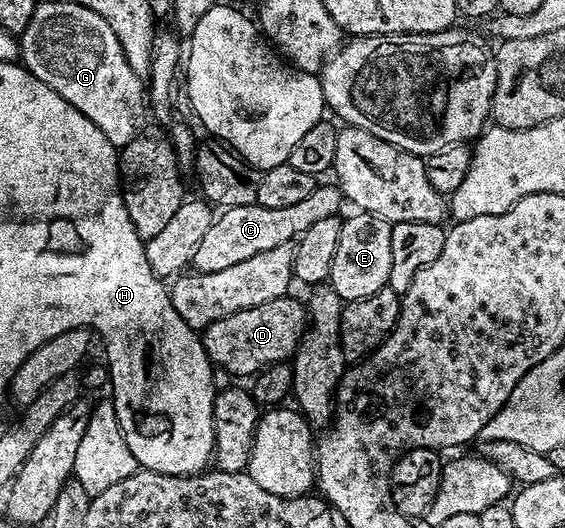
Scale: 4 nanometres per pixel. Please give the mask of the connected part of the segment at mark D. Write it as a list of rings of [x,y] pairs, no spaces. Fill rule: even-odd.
[[[291,298],[274,299],[253,309],[241,309],[202,328],[203,348],[212,364],[228,370],[234,377],[254,377],[274,363],[287,363],[303,340],[303,332],[309,323],[306,306]]]

